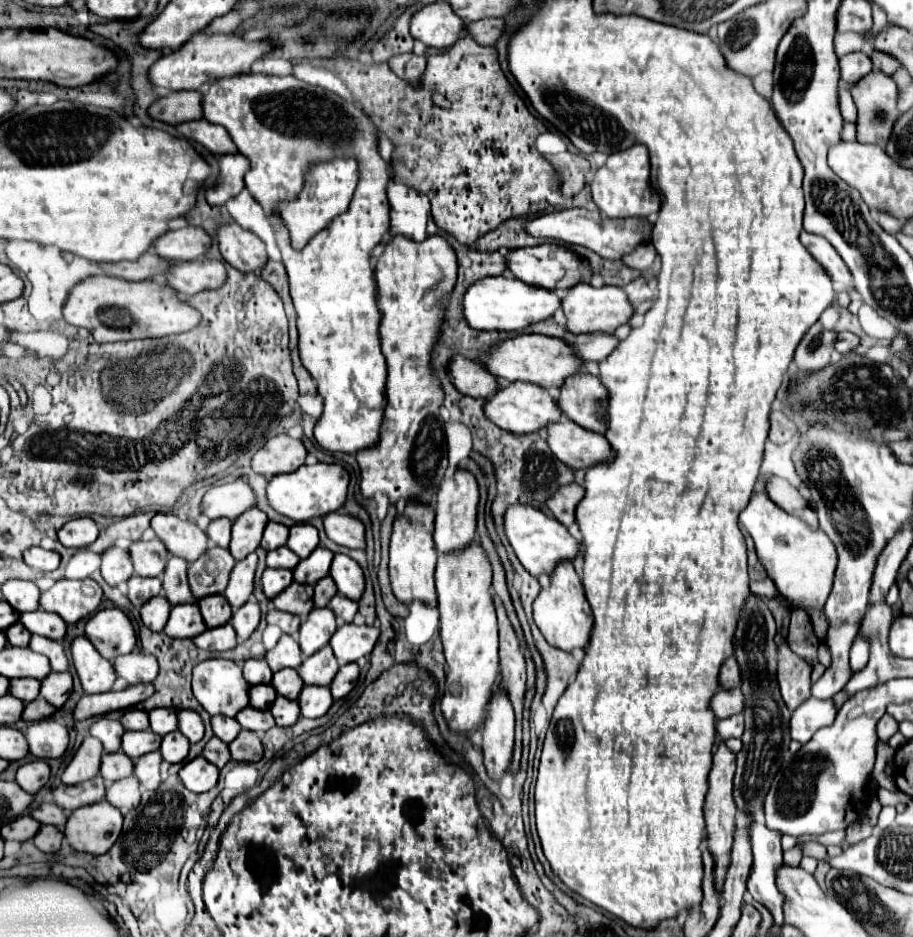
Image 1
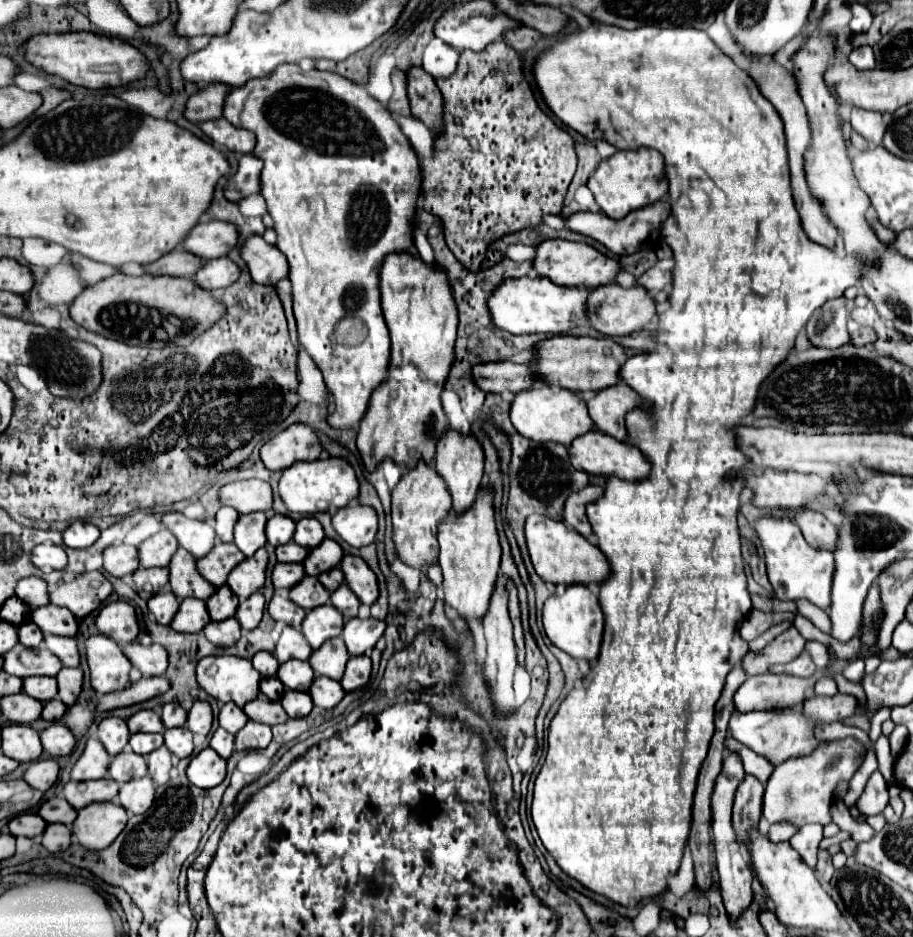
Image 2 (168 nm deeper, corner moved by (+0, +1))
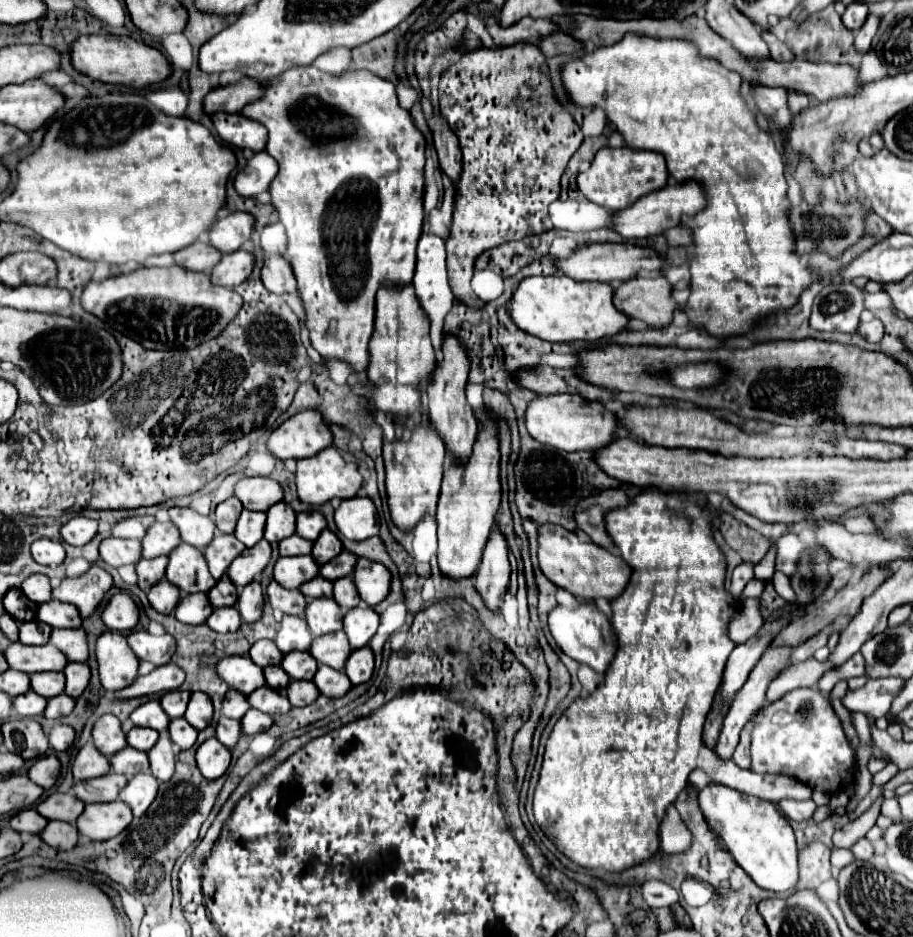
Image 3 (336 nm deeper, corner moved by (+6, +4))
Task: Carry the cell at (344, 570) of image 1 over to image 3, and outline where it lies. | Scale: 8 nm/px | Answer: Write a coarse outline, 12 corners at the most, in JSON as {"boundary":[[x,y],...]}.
{"boundary":[[359,559],[353,581],[361,599],[375,607],[389,595],[391,573]]}

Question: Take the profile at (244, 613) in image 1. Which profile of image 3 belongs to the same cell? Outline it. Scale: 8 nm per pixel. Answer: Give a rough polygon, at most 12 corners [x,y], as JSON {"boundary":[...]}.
{"boundary":[[251,581],[241,591],[235,607],[243,623],[263,615],[261,583]]}

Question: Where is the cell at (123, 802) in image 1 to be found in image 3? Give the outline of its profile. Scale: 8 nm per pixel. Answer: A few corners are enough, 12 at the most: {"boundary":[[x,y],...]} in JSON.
{"boundary":[[151,773],[129,779],[119,799],[141,817],[157,797]]}

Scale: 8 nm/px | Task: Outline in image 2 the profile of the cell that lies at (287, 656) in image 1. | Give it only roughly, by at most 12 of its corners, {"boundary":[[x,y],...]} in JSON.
{"boundary":[[285,626],[273,656],[279,664],[307,660],[311,646],[301,630]]}

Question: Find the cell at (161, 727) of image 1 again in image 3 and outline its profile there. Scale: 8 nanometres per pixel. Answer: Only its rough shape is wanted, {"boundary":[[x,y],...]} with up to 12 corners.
{"boundary":[[169,691],[161,707],[175,719],[183,717],[191,693]]}

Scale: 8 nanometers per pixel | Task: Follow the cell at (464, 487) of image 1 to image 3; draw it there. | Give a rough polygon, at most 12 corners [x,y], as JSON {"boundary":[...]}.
{"boundary":[[443,337],[427,387],[429,417],[451,455],[471,455],[479,429],[465,399],[469,357]]}

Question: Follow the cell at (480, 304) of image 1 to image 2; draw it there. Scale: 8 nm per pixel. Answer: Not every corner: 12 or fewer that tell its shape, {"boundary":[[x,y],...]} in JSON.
{"boundary":[[507,278],[487,300],[511,334],[565,334],[587,288]]}

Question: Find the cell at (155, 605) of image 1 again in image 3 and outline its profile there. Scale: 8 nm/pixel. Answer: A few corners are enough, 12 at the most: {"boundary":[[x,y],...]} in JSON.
{"boundary":[[163,579],[147,597],[159,613],[171,613],[181,591]]}

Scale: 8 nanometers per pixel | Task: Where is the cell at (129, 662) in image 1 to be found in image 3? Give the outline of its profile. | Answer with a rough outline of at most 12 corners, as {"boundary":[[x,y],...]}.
{"boundary":[[133,631],[127,641],[139,659],[157,667],[169,663],[175,641]]}

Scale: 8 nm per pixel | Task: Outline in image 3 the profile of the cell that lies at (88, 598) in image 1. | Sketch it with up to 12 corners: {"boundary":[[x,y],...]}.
{"boundary":[[93,565],[63,579],[53,599],[73,603],[89,617],[111,587],[111,575]]}

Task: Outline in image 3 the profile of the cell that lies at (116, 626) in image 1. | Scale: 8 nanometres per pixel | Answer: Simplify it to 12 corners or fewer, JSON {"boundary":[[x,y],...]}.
{"boundary":[[117,593],[101,617],[125,633],[137,625],[139,609],[129,593]]}

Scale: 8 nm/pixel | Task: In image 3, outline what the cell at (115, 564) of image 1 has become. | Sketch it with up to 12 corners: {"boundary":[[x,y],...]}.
{"boundary":[[109,537],[101,559],[111,567],[137,563],[141,541]]}

